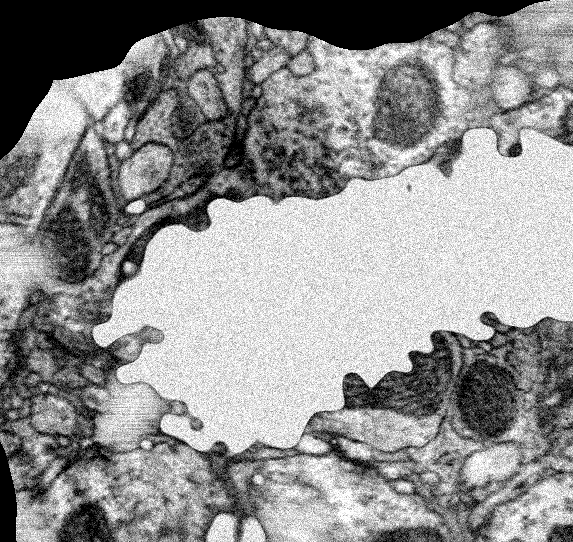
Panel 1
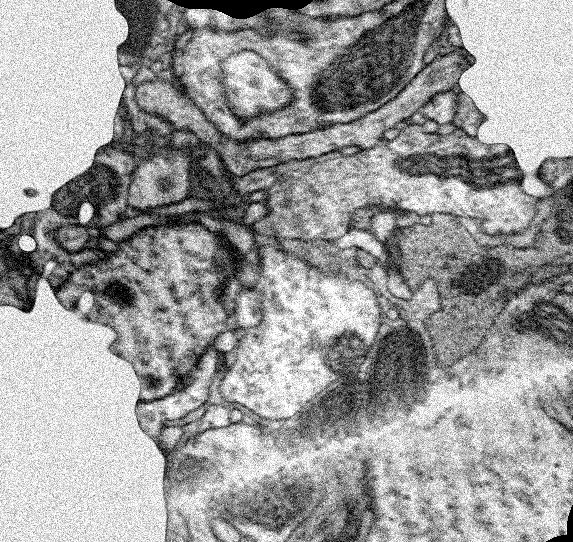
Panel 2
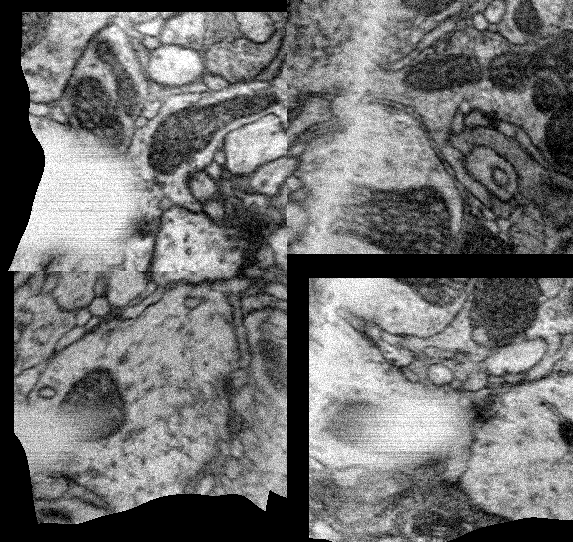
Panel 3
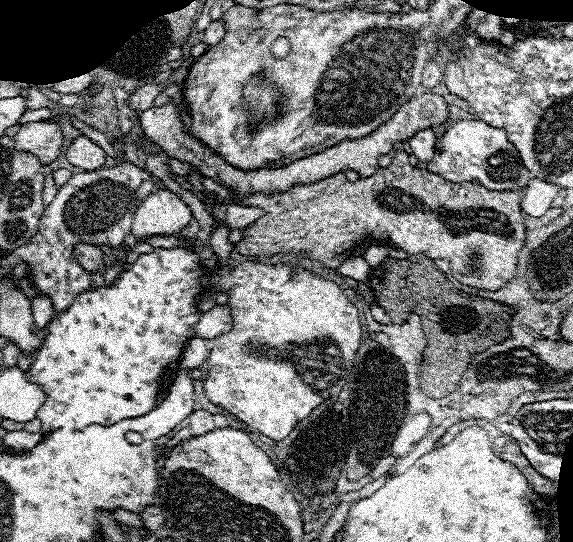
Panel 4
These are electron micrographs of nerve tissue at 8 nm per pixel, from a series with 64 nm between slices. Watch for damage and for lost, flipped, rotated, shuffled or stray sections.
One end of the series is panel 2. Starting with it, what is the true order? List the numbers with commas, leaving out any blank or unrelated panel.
2, 4, 3, 1

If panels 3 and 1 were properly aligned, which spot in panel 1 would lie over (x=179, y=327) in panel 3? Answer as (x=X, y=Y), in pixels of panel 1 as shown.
(x=167, y=474)

